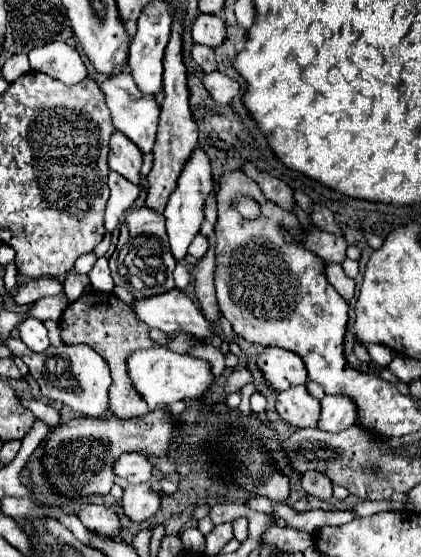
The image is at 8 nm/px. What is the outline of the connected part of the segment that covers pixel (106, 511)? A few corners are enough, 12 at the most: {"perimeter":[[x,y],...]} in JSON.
{"perimeter":[[89,504],[77,518],[87,530],[115,538],[121,518],[113,506]]}

